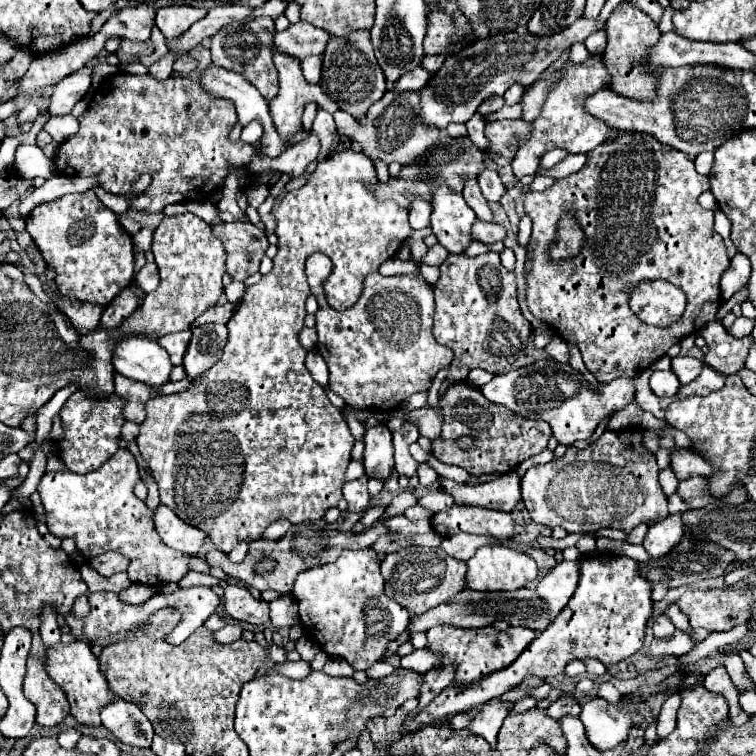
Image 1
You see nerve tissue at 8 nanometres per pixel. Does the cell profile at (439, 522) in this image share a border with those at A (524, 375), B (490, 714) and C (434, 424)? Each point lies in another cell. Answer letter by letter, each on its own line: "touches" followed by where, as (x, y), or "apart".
A: apart
B: apart
C: apart

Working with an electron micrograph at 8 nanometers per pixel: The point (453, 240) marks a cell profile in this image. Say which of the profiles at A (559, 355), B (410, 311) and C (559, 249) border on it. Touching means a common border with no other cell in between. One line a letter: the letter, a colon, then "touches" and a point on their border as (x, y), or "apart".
A: apart
B: apart
C: apart

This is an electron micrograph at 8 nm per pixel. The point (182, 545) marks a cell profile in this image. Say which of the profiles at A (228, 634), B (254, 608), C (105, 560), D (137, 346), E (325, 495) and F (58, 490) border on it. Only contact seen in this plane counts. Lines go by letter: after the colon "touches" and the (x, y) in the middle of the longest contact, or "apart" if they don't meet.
A: apart
B: apart
C: apart
D: apart
E: touches (184, 520)
F: touches (164, 542)

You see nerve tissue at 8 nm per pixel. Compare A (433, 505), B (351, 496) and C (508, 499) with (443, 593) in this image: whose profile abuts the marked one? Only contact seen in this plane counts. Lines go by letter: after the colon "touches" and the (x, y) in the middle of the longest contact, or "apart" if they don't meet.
A: apart
B: apart
C: apart

